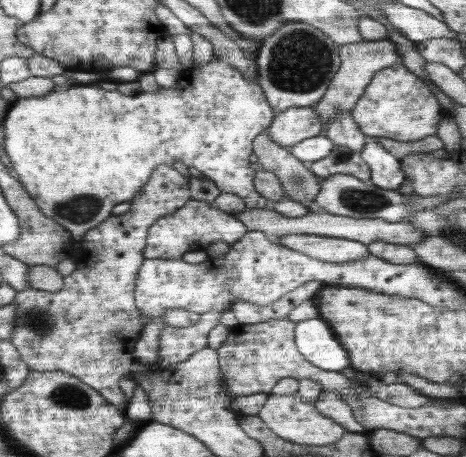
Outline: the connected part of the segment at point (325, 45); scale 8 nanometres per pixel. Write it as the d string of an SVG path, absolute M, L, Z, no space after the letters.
M285 23L269 39L265 39L257 52L257 83L261 86L267 102L273 106L275 115L295 105L312 107L323 98L331 78L341 65L338 53L339 47L331 41L331 37L327 37L317 27L305 23Z

